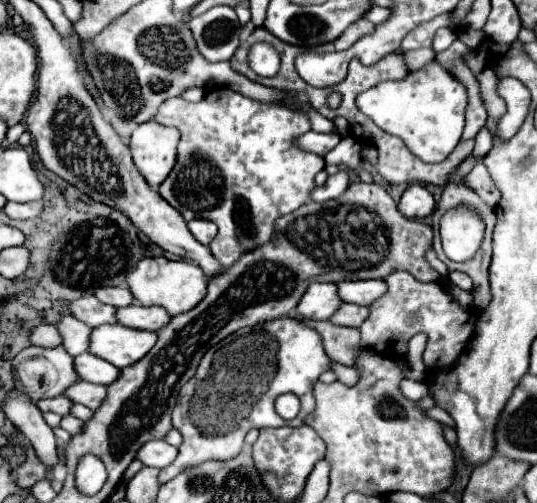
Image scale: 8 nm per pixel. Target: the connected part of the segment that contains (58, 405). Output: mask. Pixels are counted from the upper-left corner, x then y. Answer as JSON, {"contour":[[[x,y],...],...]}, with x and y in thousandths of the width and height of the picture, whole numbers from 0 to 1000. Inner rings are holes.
{"contour":[[[106,787],[106,791],[88,791],[88,795],[73,795],[69,799],[69,807],[73,807],[73,815],[76,819],[88,819],[88,815],[95,815],[95,819],[106,819],[106,823],[114,823],[114,827],[121,827],[121,823],[128,823],[128,811],[132,811],[132,795],[128,791],[121,791],[121,787]]]}

